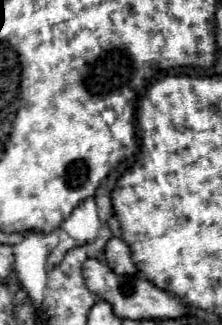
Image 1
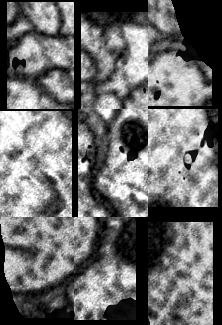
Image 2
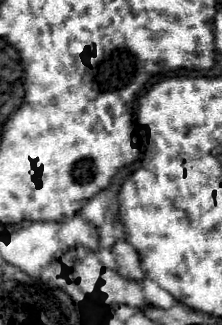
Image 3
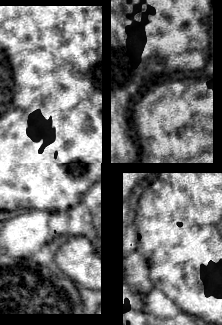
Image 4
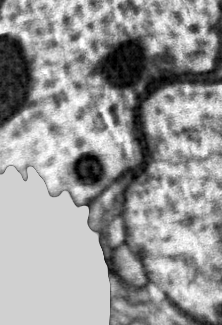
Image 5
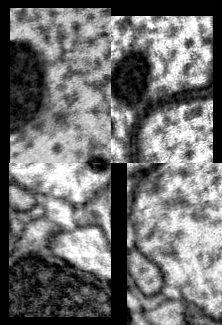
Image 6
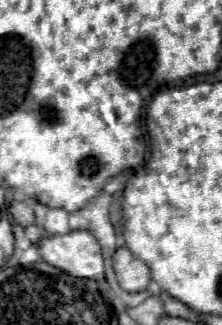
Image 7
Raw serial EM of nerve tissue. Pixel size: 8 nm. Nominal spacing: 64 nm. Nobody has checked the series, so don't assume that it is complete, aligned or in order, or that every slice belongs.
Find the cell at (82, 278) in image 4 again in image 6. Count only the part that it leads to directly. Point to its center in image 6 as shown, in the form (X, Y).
(87, 251)

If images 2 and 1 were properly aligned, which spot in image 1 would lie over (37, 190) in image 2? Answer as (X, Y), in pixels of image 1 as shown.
(185, 175)

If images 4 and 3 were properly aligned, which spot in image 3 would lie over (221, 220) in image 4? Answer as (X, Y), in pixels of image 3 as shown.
(209, 211)

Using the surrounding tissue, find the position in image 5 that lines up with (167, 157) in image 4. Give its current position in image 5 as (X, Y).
(176, 158)

